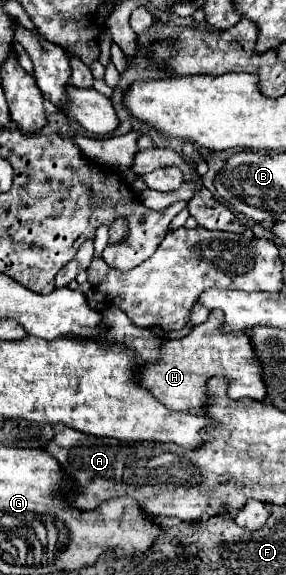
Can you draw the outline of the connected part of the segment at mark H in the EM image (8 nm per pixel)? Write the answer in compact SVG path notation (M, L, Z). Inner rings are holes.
M213 310L205 324L199 324L191 330L189 336L179 340L165 340L159 354L161 360L155 364L145 364L139 368L141 384L155 394L155 398L169 410L203 410L209 404L207 382L213 376L227 378L229 394L233 398L253 398L265 400L267 388L263 384L263 368L255 356L251 336L247 330L241 332L223 332L221 326L225 316L221 310Z

